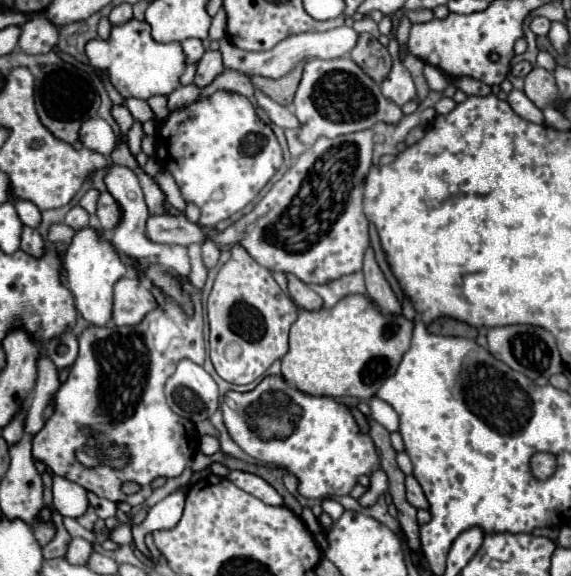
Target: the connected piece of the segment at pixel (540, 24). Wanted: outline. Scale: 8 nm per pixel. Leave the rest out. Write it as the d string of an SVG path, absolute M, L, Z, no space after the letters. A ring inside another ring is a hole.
M535 17L535 19L531 19L529 27L535 35L547 35L547 31L551 27L551 21L547 17Z

